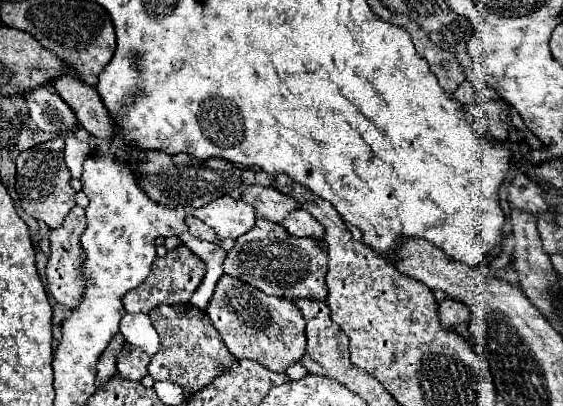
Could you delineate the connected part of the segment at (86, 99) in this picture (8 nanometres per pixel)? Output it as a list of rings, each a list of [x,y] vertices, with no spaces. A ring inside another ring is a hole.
[[[61,74],[51,82],[55,92],[73,108],[79,124],[95,138],[113,136],[113,120],[109,118],[97,90],[93,86],[83,84],[73,74]]]

